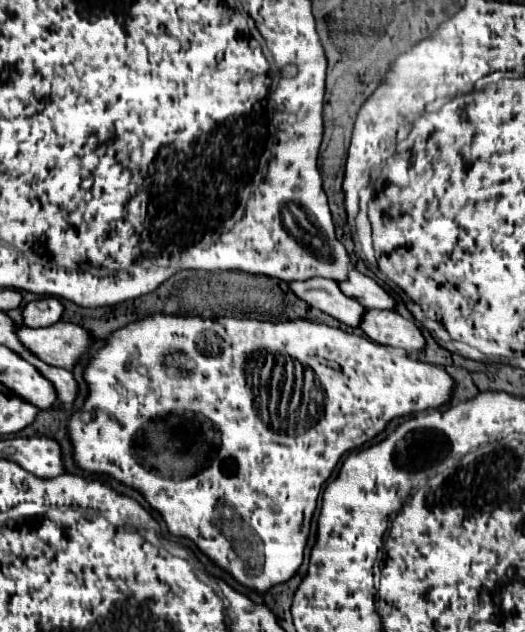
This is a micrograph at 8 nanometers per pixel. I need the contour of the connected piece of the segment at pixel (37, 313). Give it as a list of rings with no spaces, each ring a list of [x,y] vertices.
[[[43,297],[25,305],[23,323],[27,327],[45,327],[49,323],[61,321],[63,311],[65,307],[57,297]]]

